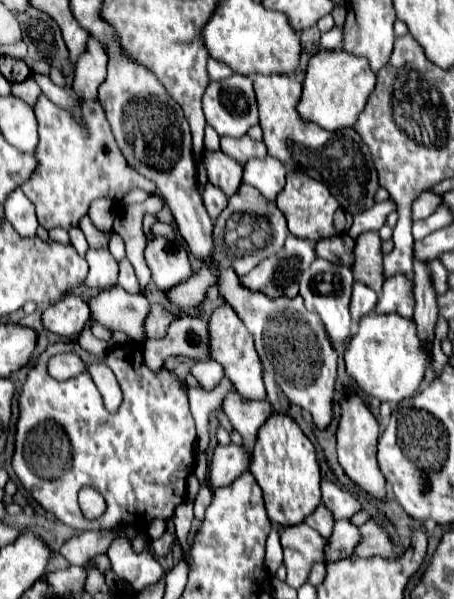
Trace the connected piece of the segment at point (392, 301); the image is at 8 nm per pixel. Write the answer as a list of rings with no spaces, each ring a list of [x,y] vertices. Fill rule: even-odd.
[[[405,274],[389,276],[383,284],[383,294],[377,300],[375,312],[377,314],[395,312],[395,314],[413,316],[413,308],[415,308],[415,300],[413,300],[411,276]]]

